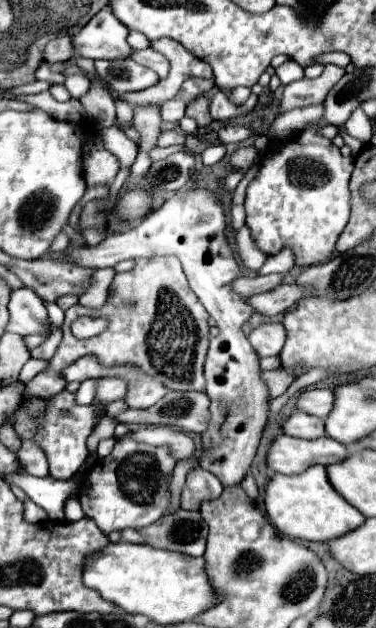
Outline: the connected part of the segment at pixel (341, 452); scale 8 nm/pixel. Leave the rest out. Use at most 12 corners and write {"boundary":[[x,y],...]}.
{"boundary":[[277,436],[267,466],[299,474],[313,464],[335,464],[347,448],[329,436]]}

